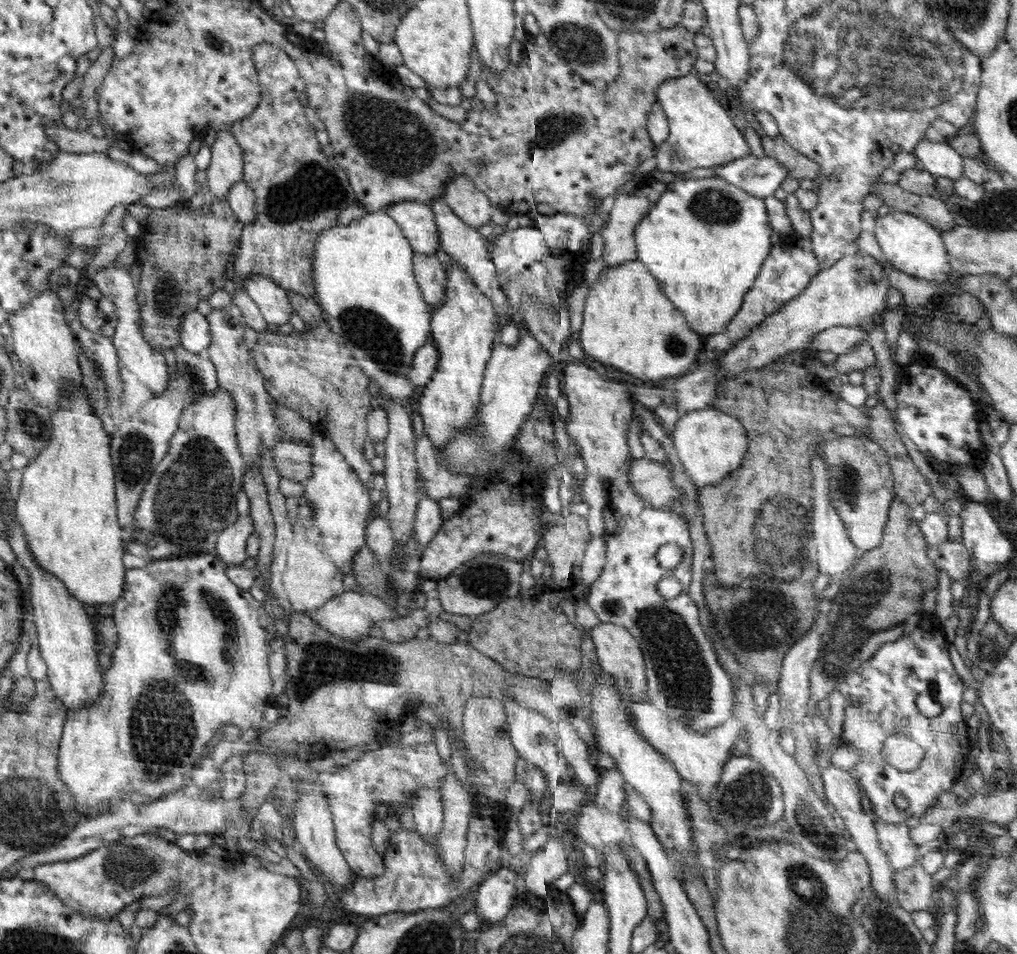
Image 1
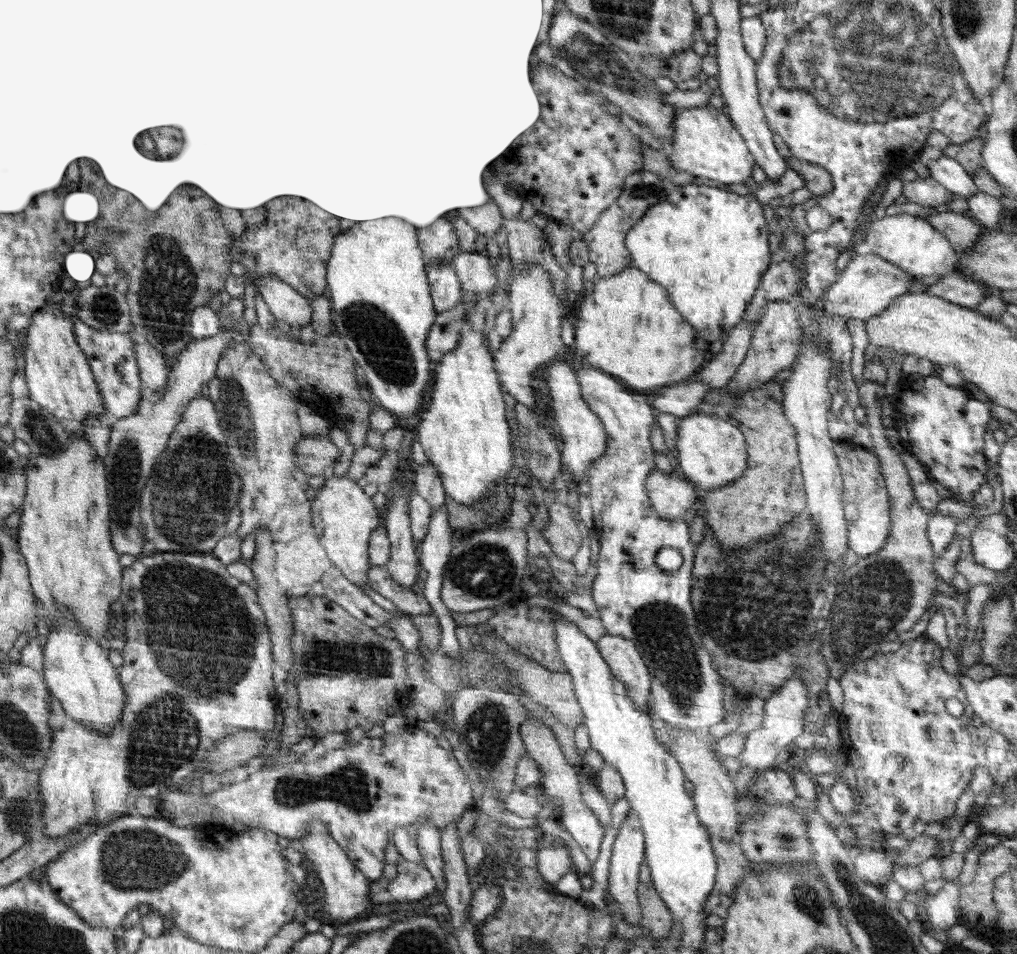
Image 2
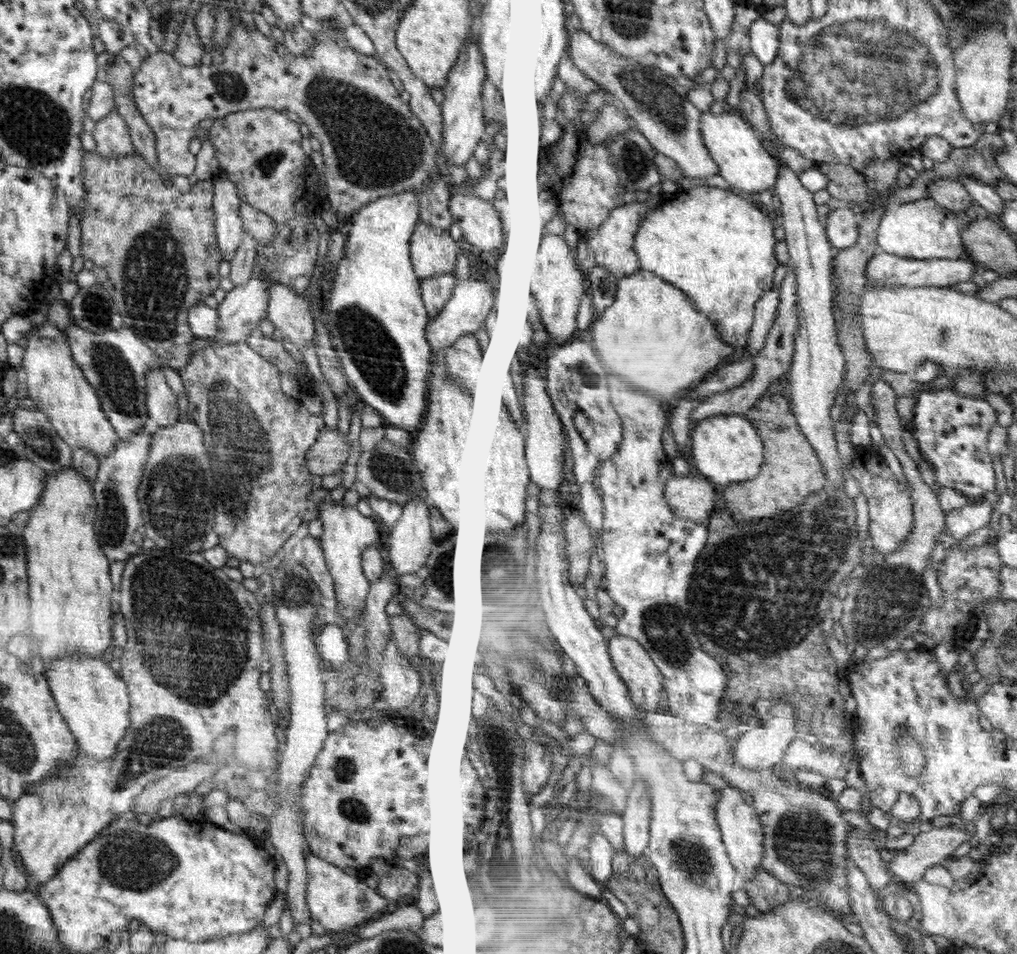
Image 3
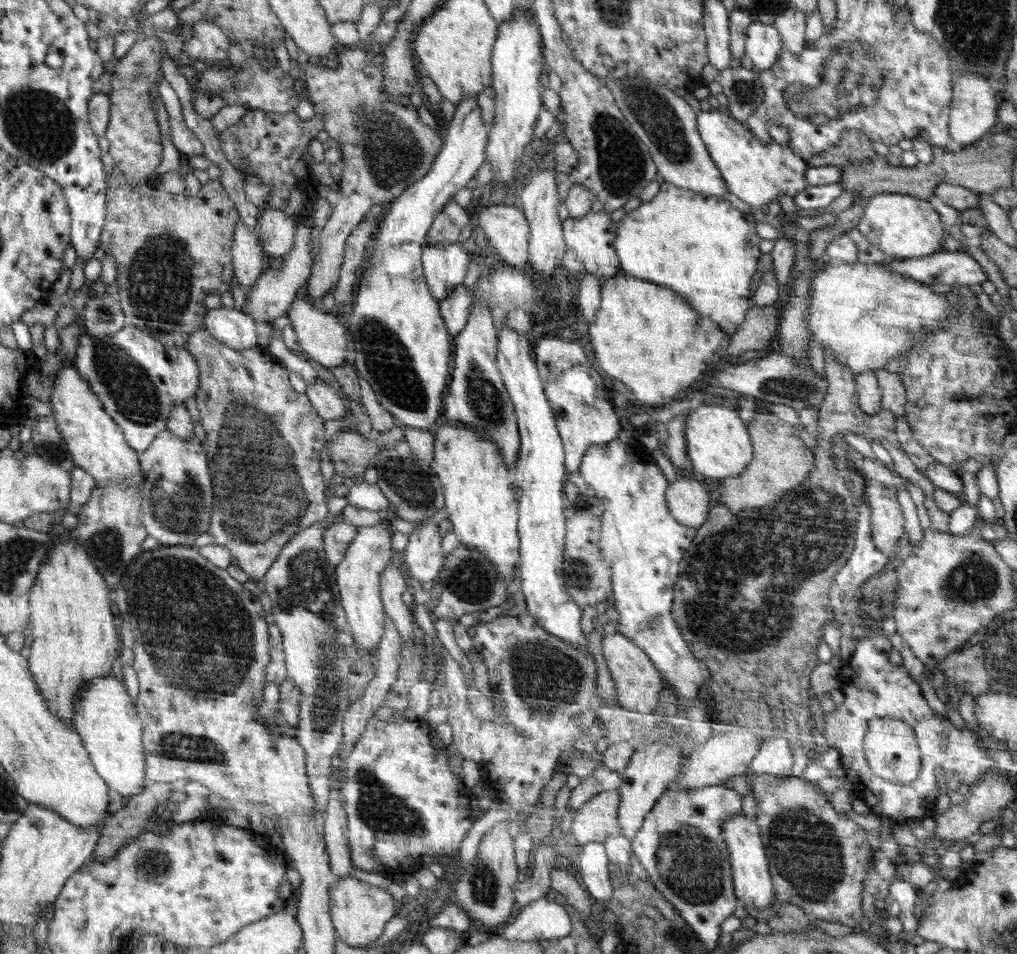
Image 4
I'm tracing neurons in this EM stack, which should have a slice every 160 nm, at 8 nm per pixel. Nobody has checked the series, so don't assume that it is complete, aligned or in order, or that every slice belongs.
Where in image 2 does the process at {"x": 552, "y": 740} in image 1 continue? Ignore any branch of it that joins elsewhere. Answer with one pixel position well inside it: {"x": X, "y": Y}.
{"x": 559, "y": 779}

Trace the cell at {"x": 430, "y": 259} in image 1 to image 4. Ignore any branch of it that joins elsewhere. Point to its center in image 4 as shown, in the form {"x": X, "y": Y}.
{"x": 456, "y": 309}

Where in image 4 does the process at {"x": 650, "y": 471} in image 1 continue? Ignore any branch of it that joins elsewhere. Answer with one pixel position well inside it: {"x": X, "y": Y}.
{"x": 687, "y": 500}

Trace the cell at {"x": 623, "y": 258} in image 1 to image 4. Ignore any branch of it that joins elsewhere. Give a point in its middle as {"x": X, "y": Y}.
{"x": 592, "y": 240}

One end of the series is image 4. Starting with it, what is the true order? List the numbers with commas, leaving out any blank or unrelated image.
4, 3, 2, 1

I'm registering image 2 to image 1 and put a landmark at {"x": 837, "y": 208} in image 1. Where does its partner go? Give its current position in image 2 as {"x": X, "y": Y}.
{"x": 837, "y": 216}

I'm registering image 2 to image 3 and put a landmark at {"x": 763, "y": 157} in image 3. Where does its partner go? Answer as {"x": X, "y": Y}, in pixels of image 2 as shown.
{"x": 753, "y": 156}

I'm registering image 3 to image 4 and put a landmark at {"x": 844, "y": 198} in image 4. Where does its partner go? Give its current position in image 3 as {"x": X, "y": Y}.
{"x": 854, "y": 199}

